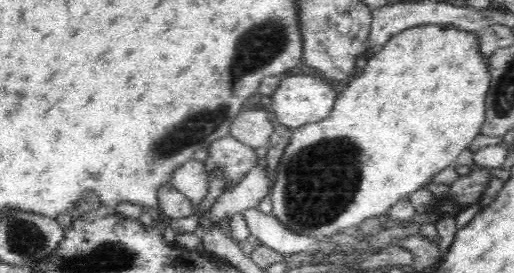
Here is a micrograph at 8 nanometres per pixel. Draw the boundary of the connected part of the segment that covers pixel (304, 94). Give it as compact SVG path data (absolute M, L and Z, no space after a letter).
M297 74L282 76L280 85L271 95L271 115L274 121L284 128L298 129L303 125L315 124L326 119L333 110L338 93L332 88L330 81L315 74Z

